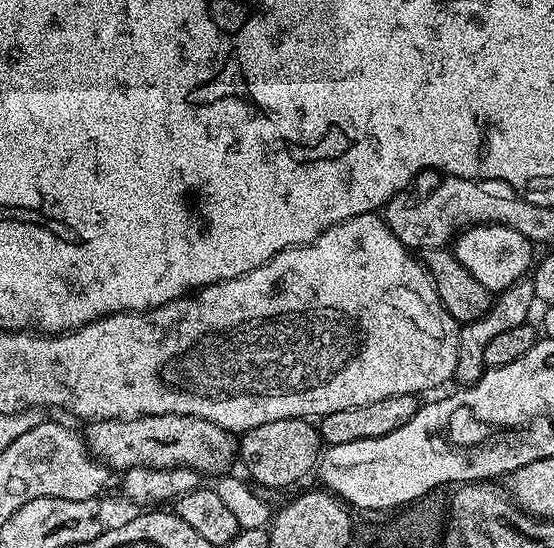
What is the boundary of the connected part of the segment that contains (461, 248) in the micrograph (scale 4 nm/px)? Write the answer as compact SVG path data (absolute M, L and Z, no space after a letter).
M484 223L474 227L466 227L458 234L451 250L453 256L491 293L506 291L515 281L526 278L530 274L531 268L535 263L533 251L535 244L523 233L515 233L515 229L507 229L507 225L498 223Z

